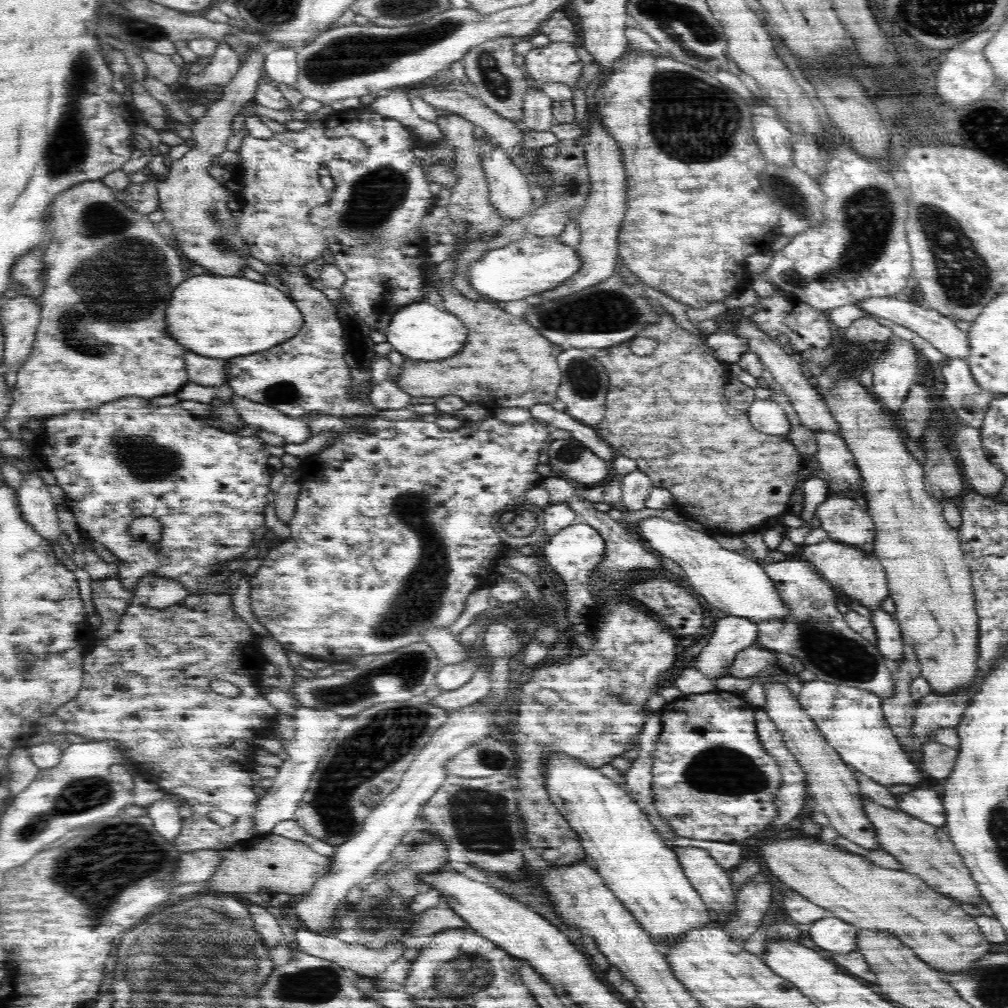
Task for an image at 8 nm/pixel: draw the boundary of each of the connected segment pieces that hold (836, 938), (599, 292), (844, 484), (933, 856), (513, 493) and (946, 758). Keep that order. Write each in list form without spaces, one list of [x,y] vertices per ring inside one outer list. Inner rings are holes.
[[[832,916],[811,923],[808,934],[820,949],[835,954],[846,954],[857,950],[854,946],[857,930],[858,928],[854,928],[853,924]]]
[[[618,275],[559,299],[542,299],[540,305],[532,305],[521,318],[550,342],[568,348],[608,349],[629,341],[648,325],[658,322],[658,315],[647,302]]]
[[[828,431],[812,433],[812,438],[817,444],[817,452],[813,459],[821,472],[837,483],[836,492],[833,493],[830,489],[830,494],[844,494],[853,498],[853,493],[858,491],[864,496],[862,475],[856,469],[854,456],[843,437]]]
[[[861,796],[861,801],[863,802],[863,811],[867,814],[868,820],[874,827],[880,848],[894,856],[902,864],[902,870],[906,870],[910,874],[917,874],[928,886],[935,889],[936,892],[961,903],[968,903],[974,906],[976,903],[984,901],[977,882],[972,878],[969,868],[964,864],[960,853],[955,849],[954,843],[948,834],[948,829],[945,826],[939,827],[920,820],[911,814],[906,814],[904,811],[877,805],[872,800],[863,798],[863,796]]]
[[[491,416],[485,420],[463,421],[458,430],[440,428],[434,422],[415,420],[369,419],[354,425],[366,425],[365,431],[340,432],[339,437],[319,454],[303,459],[299,484],[301,492],[294,516],[289,523],[292,530],[290,539],[283,540],[278,548],[270,548],[257,572],[251,576],[250,603],[253,614],[268,629],[271,636],[288,651],[307,655],[331,664],[344,663],[350,656],[386,654],[404,648],[412,643],[423,642],[423,634],[428,629],[444,628],[454,621],[466,608],[468,596],[487,585],[495,574],[494,560],[502,555],[507,546],[502,542],[497,529],[504,529],[512,537],[528,537],[538,526],[537,517],[532,511],[523,510],[520,505],[525,493],[544,482],[537,466],[540,452],[546,450],[551,440],[551,428],[544,421],[531,417],[522,424],[512,424]]]
[[[938,742],[921,748],[922,768],[919,768],[924,777],[934,780],[946,780],[954,770],[958,751],[952,747],[945,747]]]

